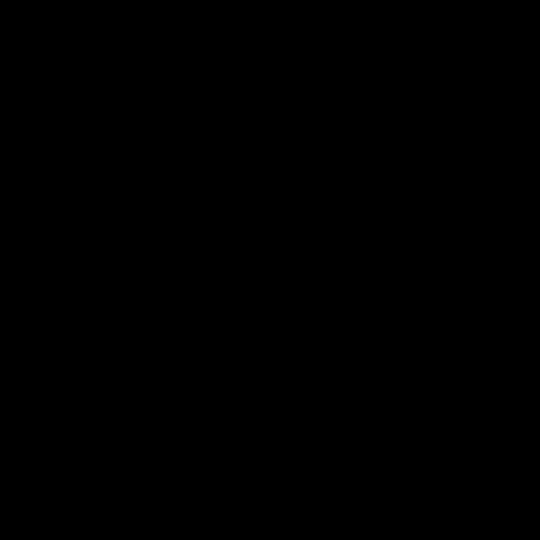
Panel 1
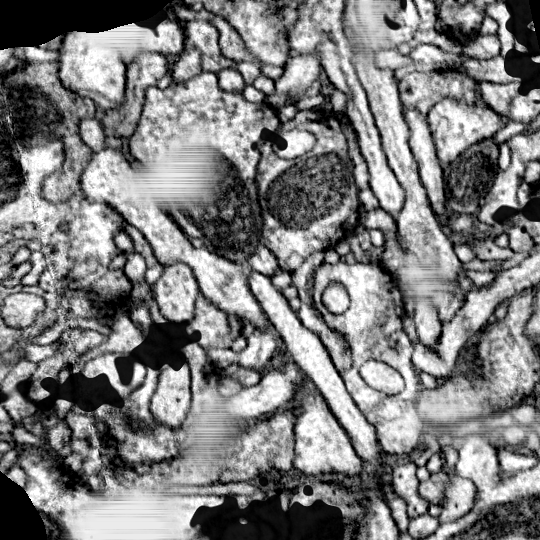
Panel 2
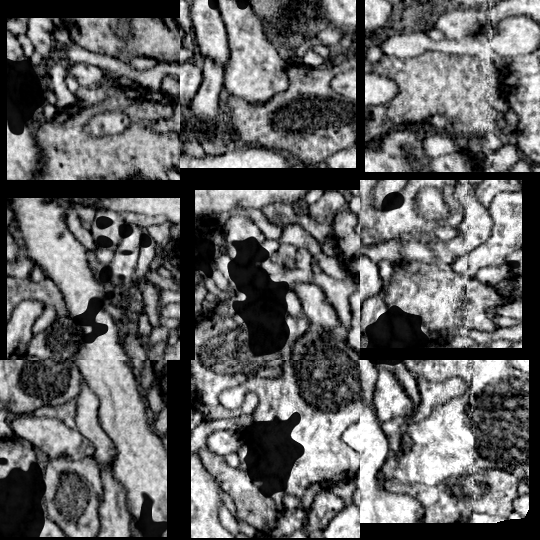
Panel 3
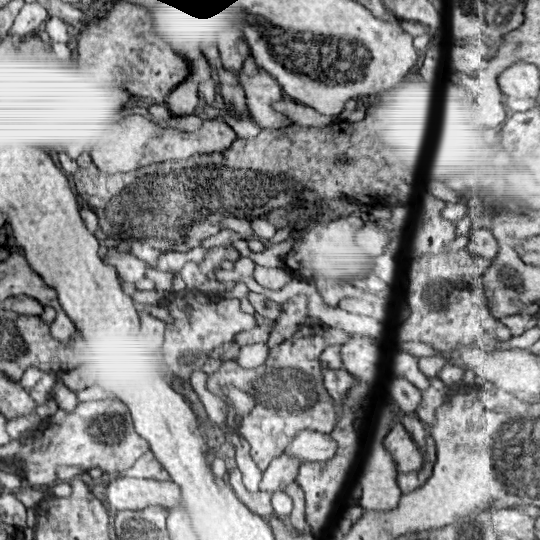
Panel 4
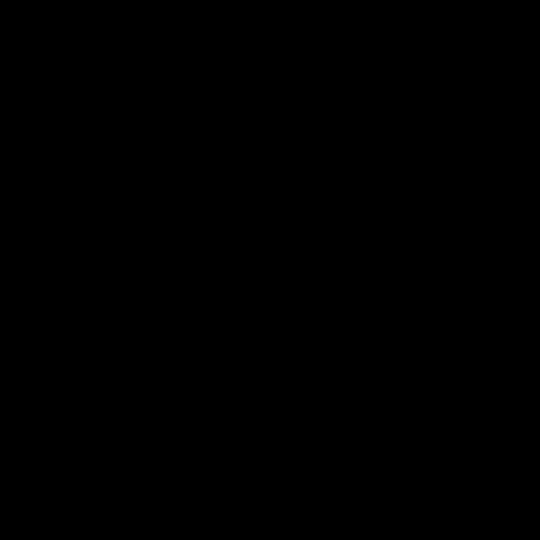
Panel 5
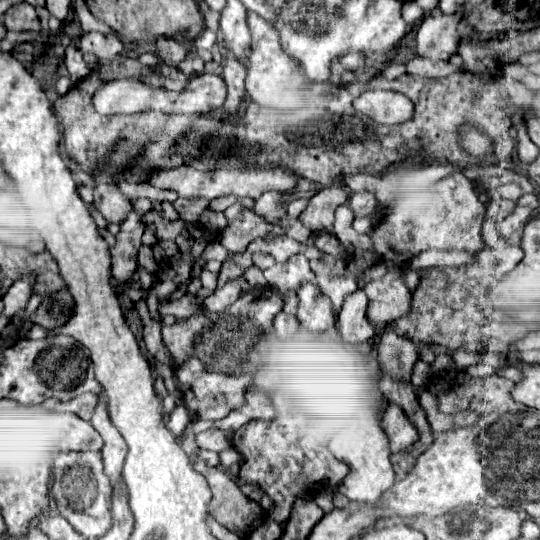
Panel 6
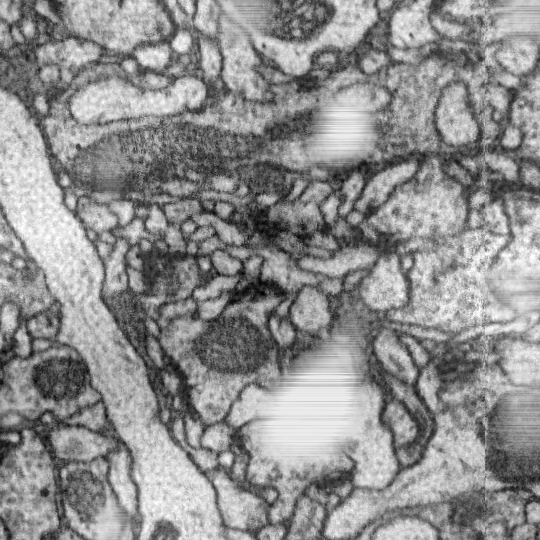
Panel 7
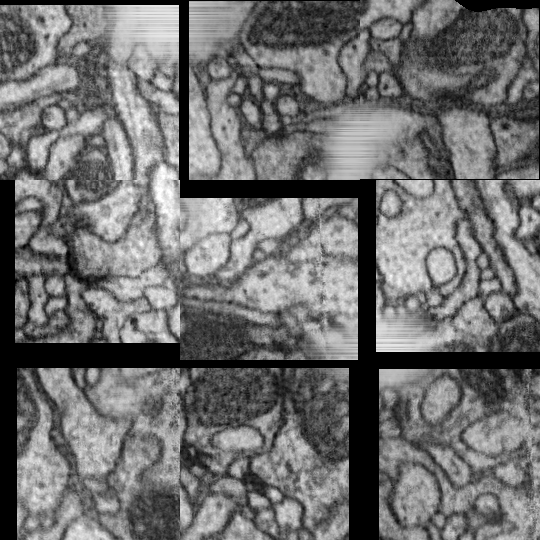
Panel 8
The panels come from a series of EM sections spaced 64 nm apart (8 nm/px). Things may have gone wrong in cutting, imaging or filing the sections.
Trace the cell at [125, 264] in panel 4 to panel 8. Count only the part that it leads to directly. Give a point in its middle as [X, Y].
[141, 63]

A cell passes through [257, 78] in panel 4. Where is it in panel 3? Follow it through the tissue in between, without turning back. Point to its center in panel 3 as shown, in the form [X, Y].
[255, 71]

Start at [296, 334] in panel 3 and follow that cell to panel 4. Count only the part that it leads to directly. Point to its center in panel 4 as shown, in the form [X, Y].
[337, 382]

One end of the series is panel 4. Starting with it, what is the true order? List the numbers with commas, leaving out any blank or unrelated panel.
4, 7, 6, 3, 2, 8

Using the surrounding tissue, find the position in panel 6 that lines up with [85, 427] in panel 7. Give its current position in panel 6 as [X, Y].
[84, 417]

